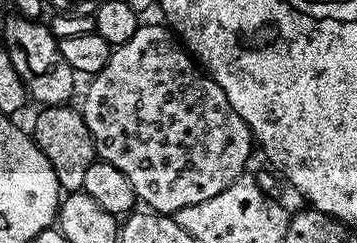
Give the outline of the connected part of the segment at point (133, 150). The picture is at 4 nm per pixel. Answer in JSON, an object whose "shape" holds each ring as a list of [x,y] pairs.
{"shape":[[[155,23],[149,24],[148,27],[147,24],[140,25],[137,33],[133,33],[133,37],[129,37],[129,41],[125,41],[125,45],[112,50],[105,69],[97,72],[88,82],[91,84],[87,87],[87,96],[83,99],[81,110],[85,117],[85,125],[89,125],[89,133],[95,142],[96,156],[109,165],[114,165],[116,169],[121,169],[121,173],[129,179],[129,185],[133,185],[136,200],[140,204],[146,205],[156,213],[174,213],[189,205],[209,201],[209,197],[217,197],[217,193],[221,193],[221,189],[227,189],[229,185],[233,185],[238,178],[243,176],[248,170],[247,162],[251,159],[253,140],[245,121],[241,121],[241,117],[237,117],[237,109],[233,109],[233,105],[229,105],[229,97],[225,97],[225,89],[221,89],[221,85],[217,85],[217,81],[211,78],[202,66],[192,58],[175,32],[166,26],[163,27],[158,27]]]}

